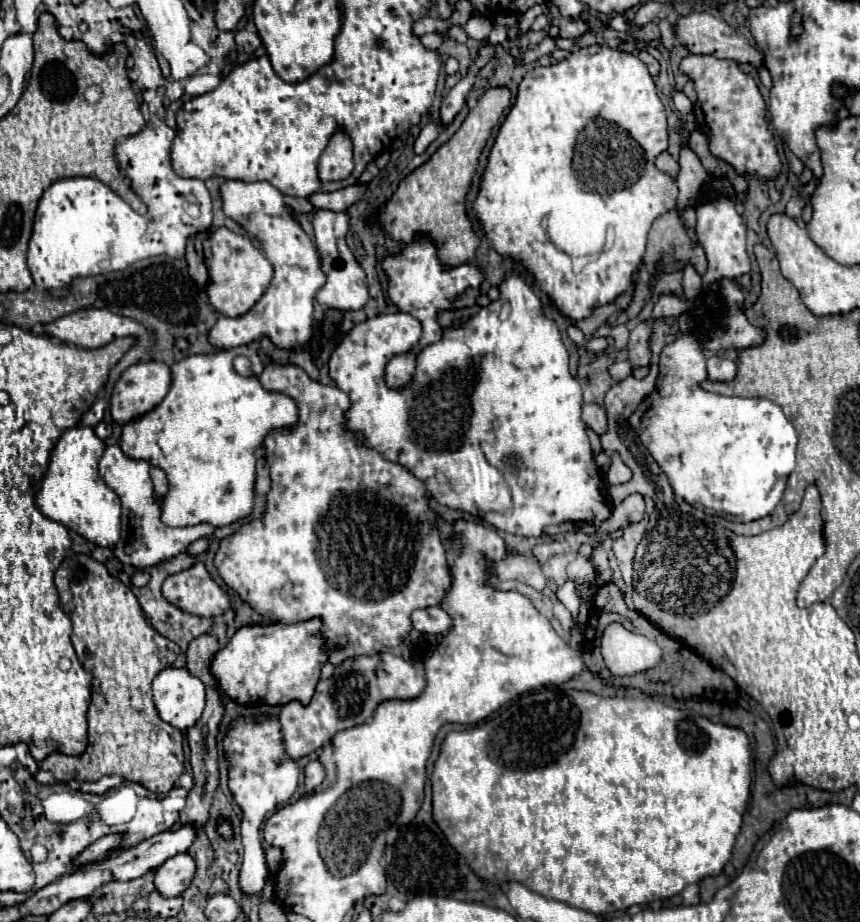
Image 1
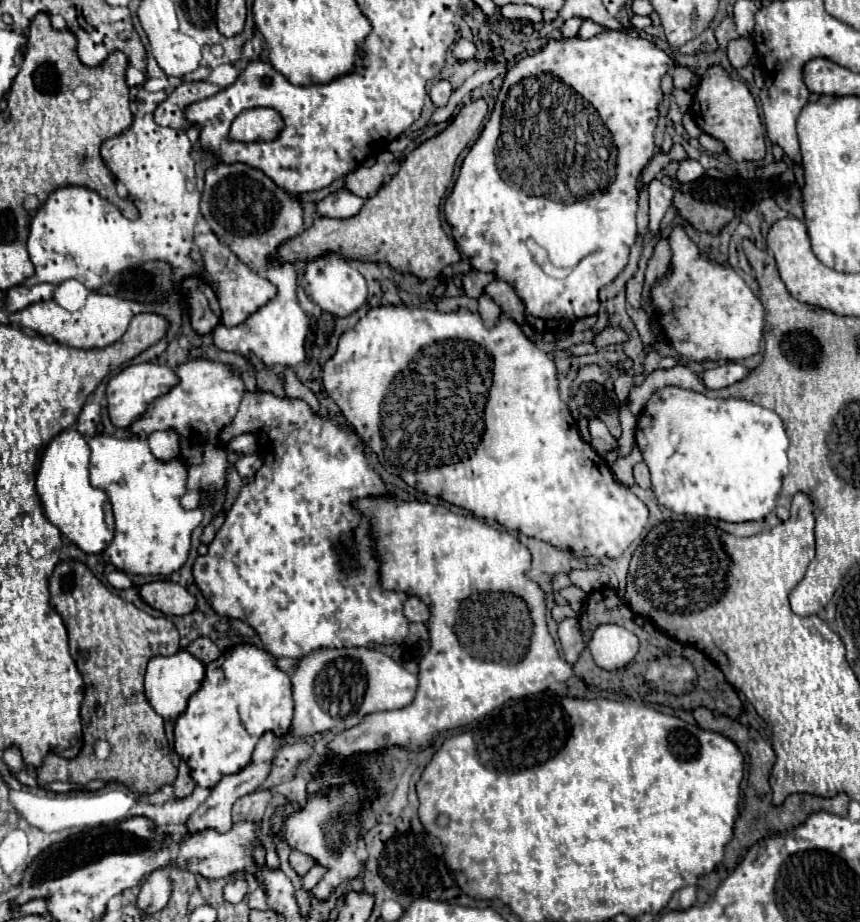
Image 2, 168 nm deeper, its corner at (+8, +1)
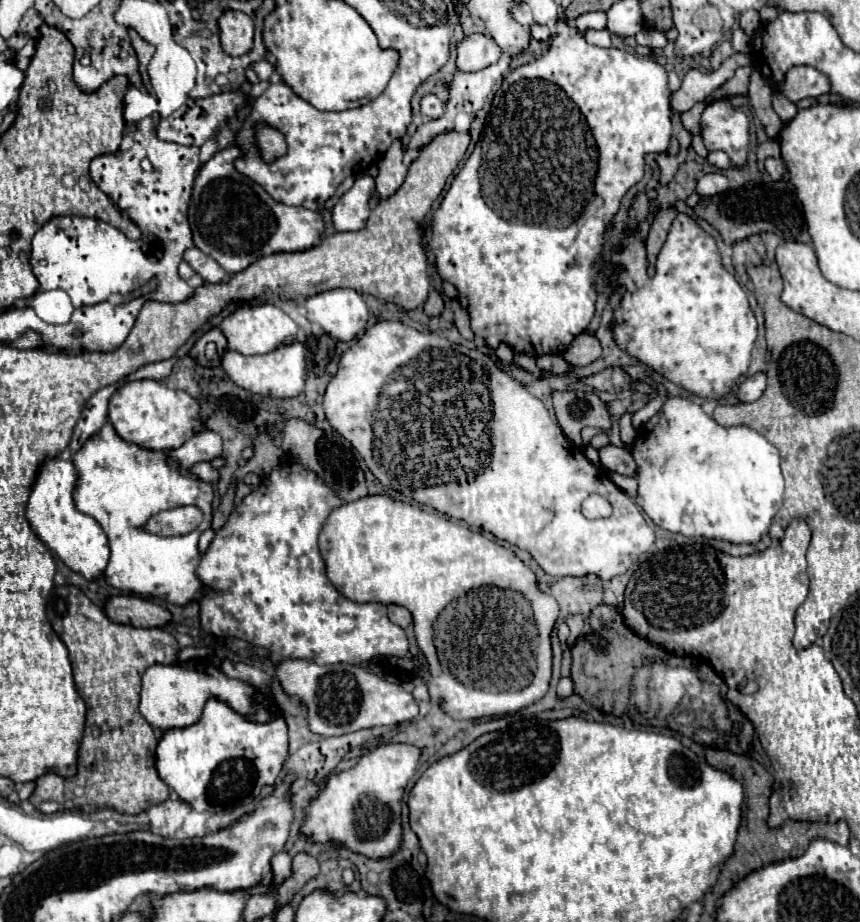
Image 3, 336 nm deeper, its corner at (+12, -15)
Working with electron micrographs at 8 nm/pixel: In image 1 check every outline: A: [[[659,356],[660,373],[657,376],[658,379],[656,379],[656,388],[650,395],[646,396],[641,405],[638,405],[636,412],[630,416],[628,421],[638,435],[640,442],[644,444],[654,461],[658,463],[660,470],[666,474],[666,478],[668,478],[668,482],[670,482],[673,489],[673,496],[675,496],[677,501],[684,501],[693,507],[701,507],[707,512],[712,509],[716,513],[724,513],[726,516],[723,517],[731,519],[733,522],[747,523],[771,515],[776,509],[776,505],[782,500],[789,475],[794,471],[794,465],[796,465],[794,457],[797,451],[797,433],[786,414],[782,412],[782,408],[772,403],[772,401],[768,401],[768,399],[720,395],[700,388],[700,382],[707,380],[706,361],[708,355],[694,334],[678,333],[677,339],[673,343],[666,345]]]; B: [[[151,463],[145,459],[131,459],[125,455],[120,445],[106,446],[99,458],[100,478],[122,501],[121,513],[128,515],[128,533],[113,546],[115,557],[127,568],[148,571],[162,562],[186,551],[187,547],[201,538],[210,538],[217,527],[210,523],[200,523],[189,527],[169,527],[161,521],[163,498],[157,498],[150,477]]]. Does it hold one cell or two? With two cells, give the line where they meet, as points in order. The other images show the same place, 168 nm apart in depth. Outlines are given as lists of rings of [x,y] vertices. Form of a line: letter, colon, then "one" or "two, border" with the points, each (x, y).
A: one
B: one

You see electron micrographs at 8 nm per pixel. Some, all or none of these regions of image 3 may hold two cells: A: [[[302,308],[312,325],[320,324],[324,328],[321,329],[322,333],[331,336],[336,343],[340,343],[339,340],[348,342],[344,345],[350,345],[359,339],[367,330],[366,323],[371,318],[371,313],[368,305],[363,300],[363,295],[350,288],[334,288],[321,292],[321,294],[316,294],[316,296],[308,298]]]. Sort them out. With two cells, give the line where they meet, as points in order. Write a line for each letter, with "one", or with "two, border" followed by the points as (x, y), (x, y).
A: one

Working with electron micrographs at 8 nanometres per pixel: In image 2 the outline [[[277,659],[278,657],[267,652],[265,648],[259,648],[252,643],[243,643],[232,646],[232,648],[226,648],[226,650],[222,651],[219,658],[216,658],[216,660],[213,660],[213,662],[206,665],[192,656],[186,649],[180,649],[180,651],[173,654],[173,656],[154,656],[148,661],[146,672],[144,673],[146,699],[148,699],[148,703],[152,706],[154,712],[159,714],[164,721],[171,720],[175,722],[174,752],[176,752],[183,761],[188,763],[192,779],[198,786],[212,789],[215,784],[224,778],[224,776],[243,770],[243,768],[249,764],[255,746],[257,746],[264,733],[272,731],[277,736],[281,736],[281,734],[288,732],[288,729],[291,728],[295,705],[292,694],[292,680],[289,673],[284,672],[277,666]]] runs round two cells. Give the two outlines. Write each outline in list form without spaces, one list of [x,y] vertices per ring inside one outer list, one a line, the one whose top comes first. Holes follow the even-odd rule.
[[[243,643],[232,646],[232,648],[226,648],[226,650],[222,651],[219,658],[216,658],[213,662],[205,665],[204,679],[202,680],[202,683],[200,683],[198,690],[196,690],[194,694],[190,695],[186,712],[174,721],[174,752],[176,752],[183,761],[188,763],[192,779],[198,786],[212,789],[215,784],[224,778],[224,776],[243,770],[243,768],[249,764],[252,753],[254,753],[255,746],[257,746],[264,733],[272,731],[277,736],[281,736],[281,734],[288,732],[288,729],[291,728],[295,705],[292,694],[292,680],[289,673],[284,672],[277,666],[277,659],[278,657],[273,656],[270,652],[267,652],[265,648],[259,648],[252,643]]]
[[[180,649],[173,656],[154,656],[144,673],[145,695],[156,714],[167,721],[177,720],[184,712],[190,695],[194,694],[204,679],[205,665],[186,649]]]

